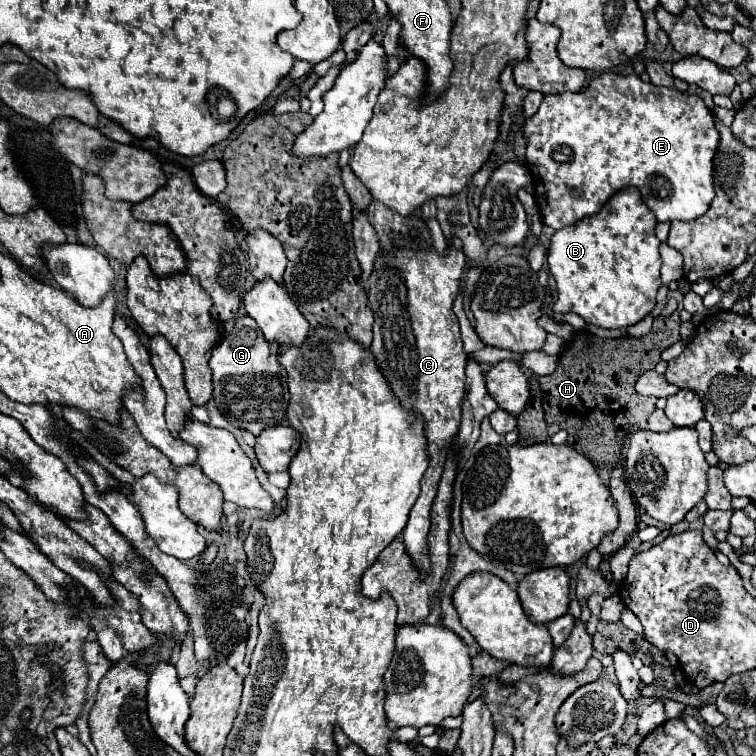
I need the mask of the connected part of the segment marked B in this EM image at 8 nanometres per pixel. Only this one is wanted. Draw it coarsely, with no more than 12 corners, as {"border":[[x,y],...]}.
{"border":[[634,187],[554,233],[554,313],[622,329],[656,305],[656,217]]}

